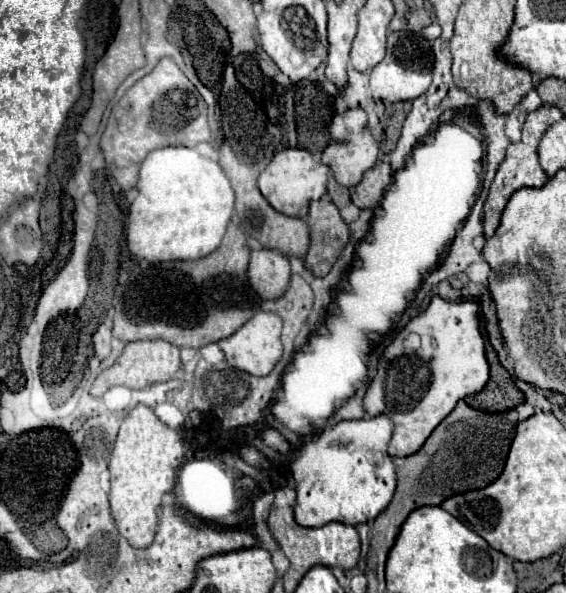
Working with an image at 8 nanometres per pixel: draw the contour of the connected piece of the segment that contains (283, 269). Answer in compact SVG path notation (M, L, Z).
M275 249L251 251L247 277L261 299L279 299L289 285L289 259Z

